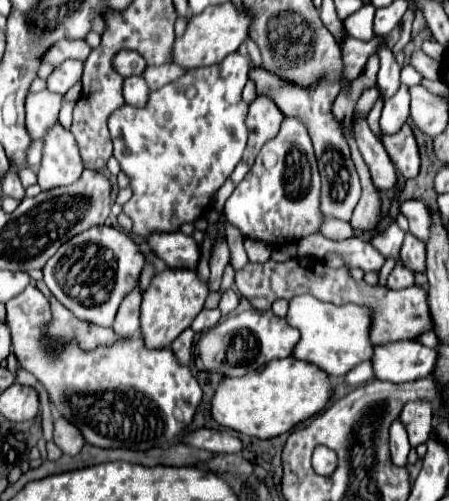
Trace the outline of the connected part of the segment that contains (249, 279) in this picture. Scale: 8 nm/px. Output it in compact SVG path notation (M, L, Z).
M293 258L287 262L269 260L265 264L247 264L243 270L235 272L235 286L237 290L253 304L253 308L269 310L277 298L291 300L301 294L311 294L323 302L331 304L361 304L373 308L373 332L371 342L375 346L401 342L401 340L415 340L423 332L433 330L433 318L429 310L429 294L421 286L405 288L405 290L391 290L381 286L369 286L367 282L355 282L347 268L329 268L319 260L307 258Z

